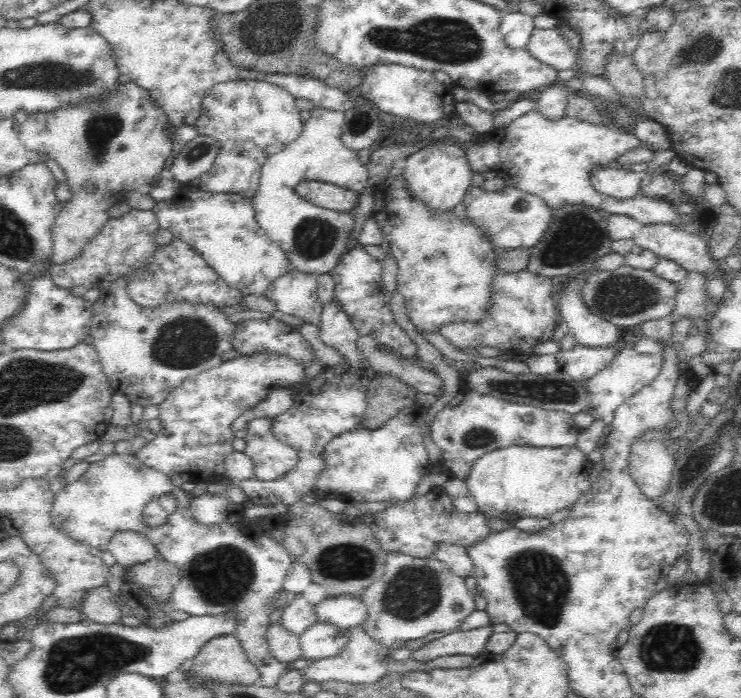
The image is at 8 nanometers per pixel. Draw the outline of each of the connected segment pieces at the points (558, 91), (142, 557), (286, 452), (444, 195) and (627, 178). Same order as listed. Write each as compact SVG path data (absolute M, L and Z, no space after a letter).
M562 83L549 86L535 96L536 111L550 122L560 122L567 118L568 98L572 94Z
M116 531L107 550L113 554L116 562L124 565L126 569L158 556L150 539L138 531Z
M268 418L250 422L244 452L254 461L254 478L261 481L278 480L290 472L298 455L289 445L278 442L272 435L272 422Z
M449 139L444 144L427 146L408 156L404 160L402 172L406 192L414 202L425 204L431 212L446 214L453 212L464 201L465 192L472 184L473 170L469 167L465 146Z
M600 166L590 176L591 183L598 194L614 200L632 200L642 193L640 182L644 172L634 173L621 167Z

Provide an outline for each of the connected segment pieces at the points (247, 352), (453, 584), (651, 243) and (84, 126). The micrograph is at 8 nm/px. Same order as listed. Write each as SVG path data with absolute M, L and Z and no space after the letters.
M274 316L266 318L266 320L250 318L246 322L237 324L231 345L234 352L239 354L239 357L248 357L261 353L284 356L286 359L290 359L292 363L298 365L298 367L302 367L302 369L310 368L310 366L316 364L318 358L310 341L304 339L292 327L287 326Z
M391 552L385 567L382 577L360 594L366 616L359 627L391 651L404 646L406 641L422 639L432 632L460 631L464 619L476 612L474 595L464 585L466 580L435 558L414 558L402 552Z
M650 224L643 226L633 241L636 246L658 257L670 258L680 263L687 272L701 274L708 281L720 274L720 266L710 254L707 239L703 235L688 233L684 227Z
M130 79L122 81L117 80L110 90L107 90L99 97L82 99L77 103L70 104L70 106L62 106L62 108L56 108L56 110L50 110L50 112L28 113L28 118L24 122L21 122L19 128L19 139L21 140L22 146L24 146L26 150L40 152L46 156L46 158L53 158L56 160L60 165L60 168L64 171L64 176L66 176L65 183L68 185L70 191L70 196L67 200L61 202L61 207L54 217L54 222L51 228L51 237L53 240L51 257L55 263L63 263L74 257L78 257L77 254L80 248L82 248L82 245L86 244L86 241L89 241L106 222L106 219L108 218L106 210L108 210L110 205L124 201L127 192L147 190L156 178L160 178L160 175L166 174L164 166L166 166L166 160L168 160L170 154L172 154L170 126L171 124L168 120L168 114L160 111L157 102L152 100L150 92Z

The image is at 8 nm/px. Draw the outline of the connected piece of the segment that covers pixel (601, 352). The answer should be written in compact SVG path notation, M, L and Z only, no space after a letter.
M621 341L609 345L606 348L590 348L577 344L571 350L560 350L556 354L559 371L578 382L594 378L599 372L609 368L623 350Z

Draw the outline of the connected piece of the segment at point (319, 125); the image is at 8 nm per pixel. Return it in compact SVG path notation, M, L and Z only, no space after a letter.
M321 107L312 108L310 118L305 122L302 134L286 145L286 148L270 156L262 166L260 186L253 198L258 226L267 238L278 244L286 253L292 268L313 275L328 274L334 270L340 257L346 252L347 235L353 227L354 215L351 212L334 212L333 210L318 208L318 206L314 206L299 197L294 192L294 186L302 180L319 180L346 189L354 189L359 193L367 187L367 167L358 162L356 152L350 152L342 144L344 123L345 116L342 111L328 110Z

